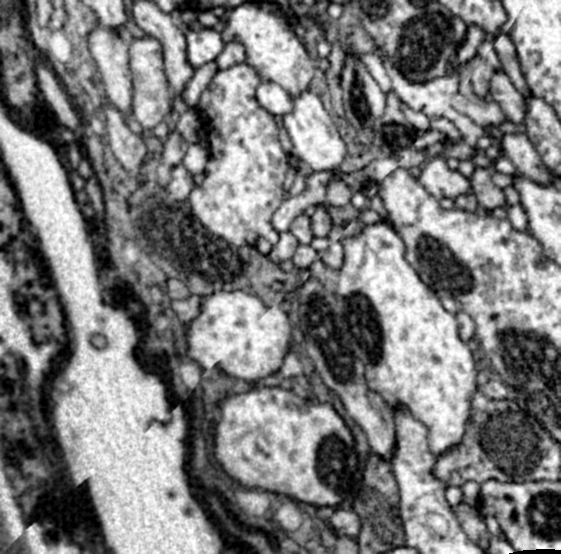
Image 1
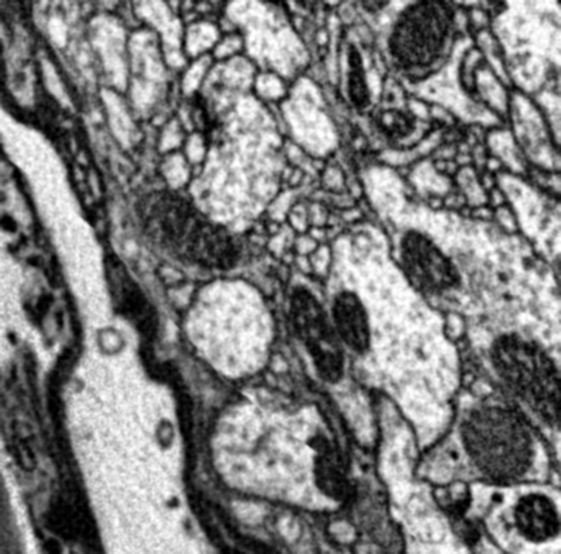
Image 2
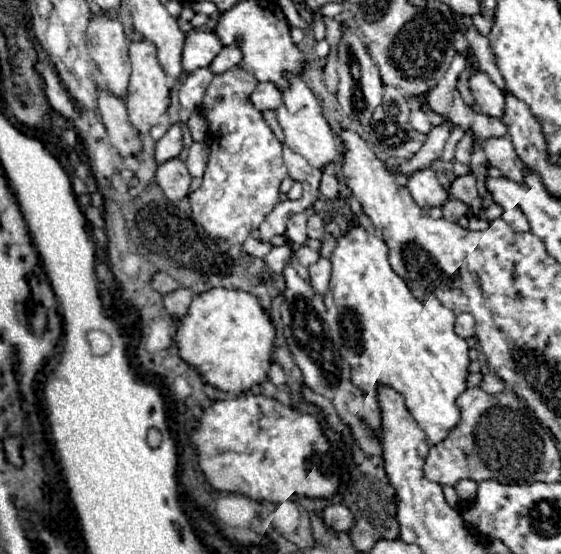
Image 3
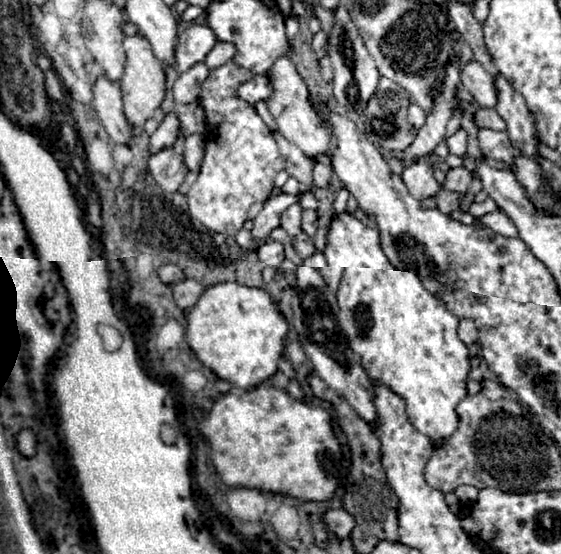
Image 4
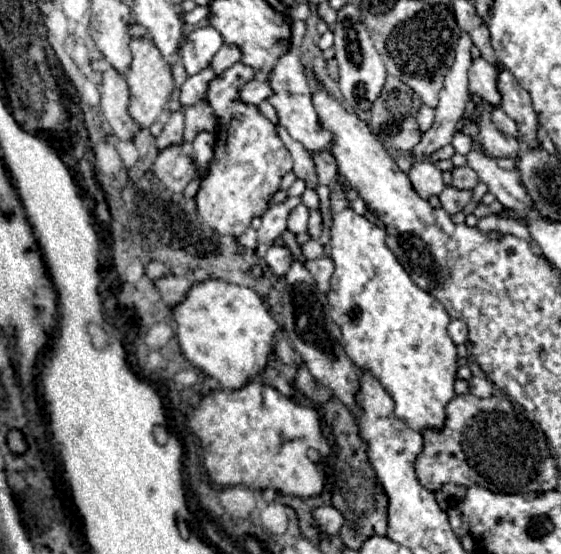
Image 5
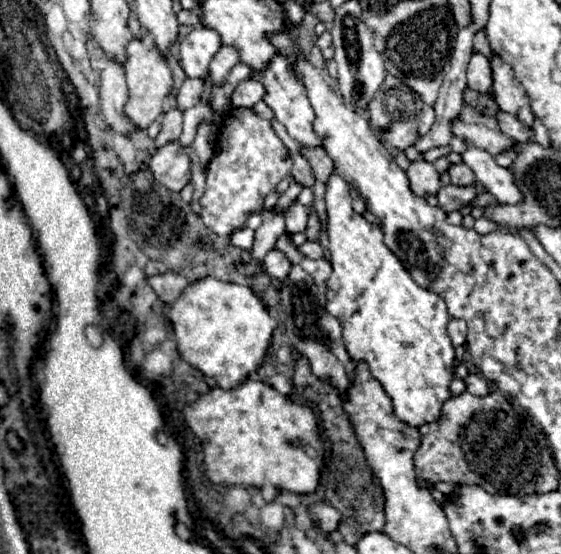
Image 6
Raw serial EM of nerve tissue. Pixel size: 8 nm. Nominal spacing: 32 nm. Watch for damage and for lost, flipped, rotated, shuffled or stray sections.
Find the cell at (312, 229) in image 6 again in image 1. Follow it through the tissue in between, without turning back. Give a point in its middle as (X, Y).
(321, 223)

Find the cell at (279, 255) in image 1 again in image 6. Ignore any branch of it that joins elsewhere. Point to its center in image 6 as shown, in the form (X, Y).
(276, 266)

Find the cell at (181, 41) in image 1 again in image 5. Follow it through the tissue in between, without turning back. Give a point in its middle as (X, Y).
(154, 9)

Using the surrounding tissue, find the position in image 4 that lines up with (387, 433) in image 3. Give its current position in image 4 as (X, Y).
(390, 440)

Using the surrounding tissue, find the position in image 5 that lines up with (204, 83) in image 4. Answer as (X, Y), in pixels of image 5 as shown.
(212, 84)

